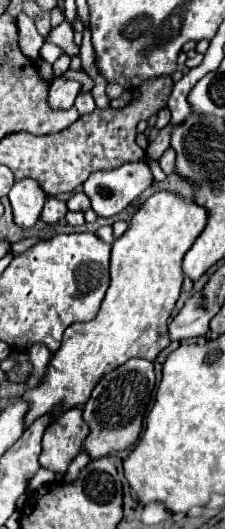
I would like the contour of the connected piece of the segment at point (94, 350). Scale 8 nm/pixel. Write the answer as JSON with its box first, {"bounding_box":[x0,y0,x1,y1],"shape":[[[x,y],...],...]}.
{"bounding_box":[25,190,209,426],"shape":[[[159,190],[141,204],[127,232],[113,244],[111,284],[97,318],[71,324],[65,330],[61,348],[51,356],[41,386],[25,392],[25,398],[31,402],[25,418],[27,426],[43,414],[53,414],[53,406],[59,402],[65,408],[85,404],[105,374],[129,358],[155,362],[159,352],[169,346],[167,320],[183,288],[181,260],[201,230],[205,230],[207,218],[209,210],[177,192]]]}

